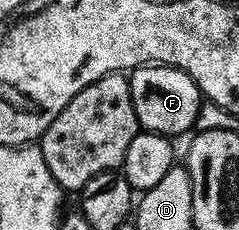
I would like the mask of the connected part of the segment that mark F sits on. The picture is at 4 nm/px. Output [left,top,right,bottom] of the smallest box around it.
[128,64,202,136]

